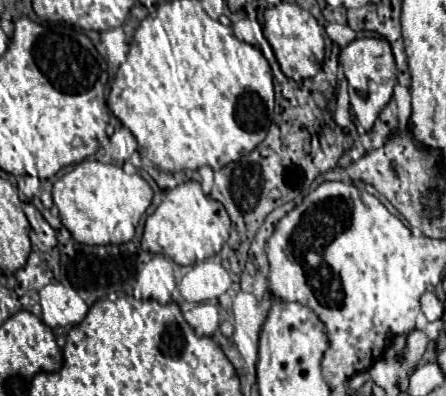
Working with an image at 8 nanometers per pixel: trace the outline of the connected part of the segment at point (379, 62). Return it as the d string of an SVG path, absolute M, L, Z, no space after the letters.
M359 38L341 50L339 62L349 80L349 98L355 116L365 132L369 132L379 116L379 112L389 104L395 86L395 58L391 46L383 38Z

